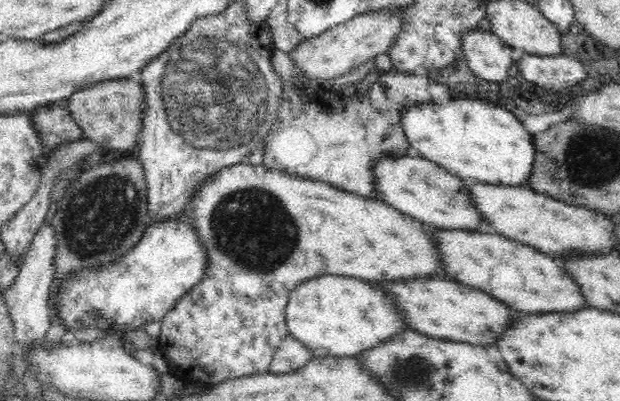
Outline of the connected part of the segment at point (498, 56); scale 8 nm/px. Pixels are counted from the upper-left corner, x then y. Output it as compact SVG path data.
M473 29L462 38L462 56L466 56L469 68L477 73L476 77L481 77L485 81L497 81L503 83L509 79L509 69L514 69L513 53L514 50L506 45L499 37L496 37L492 31L480 31Z

